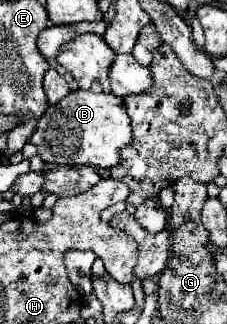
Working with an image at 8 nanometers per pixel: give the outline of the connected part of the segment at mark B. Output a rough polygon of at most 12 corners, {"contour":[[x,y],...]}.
{"contour":[[70,92],[30,142],[46,164],[118,166],[132,140],[120,98]]}

